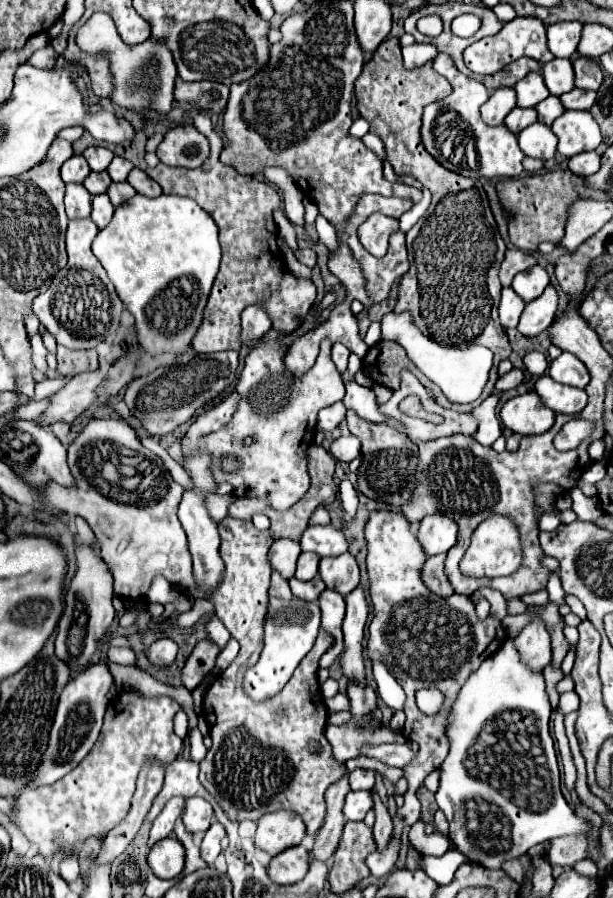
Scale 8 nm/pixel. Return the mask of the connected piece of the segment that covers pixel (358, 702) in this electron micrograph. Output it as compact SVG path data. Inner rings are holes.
M348 685L347 696L350 699L350 713L352 713L352 719L344 725L328 725L326 727L326 739L330 741L332 745L332 753L334 753L334 759L338 759L340 763L348 761L348 759L356 758L360 755L360 747L364 744L378 744L378 743L406 743L404 735L402 733L394 733L392 729L390 731L378 731L382 725L378 721L374 721L372 713L376 711L376 693L372 687L368 685Z

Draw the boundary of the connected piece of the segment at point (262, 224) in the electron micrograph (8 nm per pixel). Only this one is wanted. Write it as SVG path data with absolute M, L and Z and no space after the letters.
M198 113L194 117L194 125L210 139L210 159L204 163L204 167L184 169L160 163L154 169L146 169L146 173L162 187L166 195L194 199L212 215L220 231L222 263L204 309L204 321L192 341L192 349L200 353L238 349L240 313L254 303L262 303L266 307L272 327L278 333L292 333L302 325L304 317L316 303L316 285L312 279L294 277L286 269L286 261L282 261L282 253L276 245L278 227L272 219L272 213L280 207L280 195L272 185L256 181L248 175L240 175L234 167L220 163L218 155L222 149L222 139L216 135L206 113Z

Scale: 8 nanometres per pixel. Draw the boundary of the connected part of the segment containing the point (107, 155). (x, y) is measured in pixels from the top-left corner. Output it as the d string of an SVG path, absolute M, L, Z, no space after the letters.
M88 147L84 151L84 159L88 161L92 171L106 171L110 161L114 159L114 153L106 147Z

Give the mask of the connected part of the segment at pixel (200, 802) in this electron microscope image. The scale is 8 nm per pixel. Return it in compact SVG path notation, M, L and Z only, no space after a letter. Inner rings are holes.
M190 797L190 799L186 799L186 809L184 809L182 821L190 833L198 833L198 831L206 831L210 827L212 815L214 815L212 805L206 799Z

